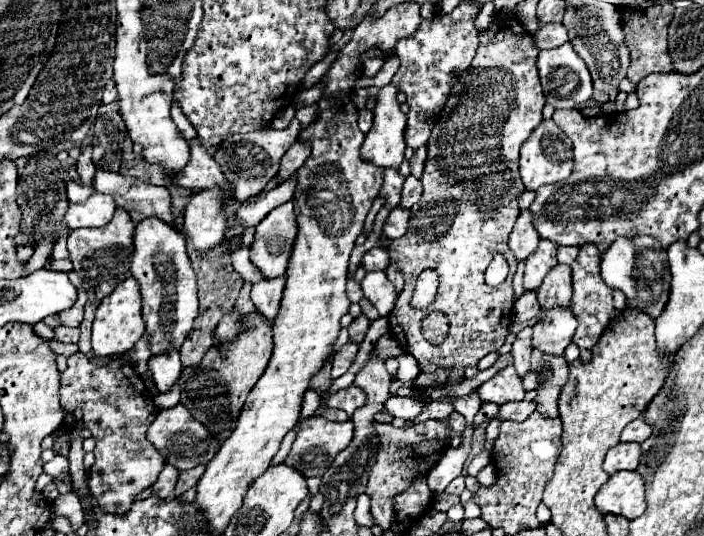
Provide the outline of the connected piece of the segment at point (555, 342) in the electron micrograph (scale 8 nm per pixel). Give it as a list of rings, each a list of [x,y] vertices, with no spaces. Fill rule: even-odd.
[[[543,309],[543,321],[533,327],[533,349],[547,355],[563,355],[577,329],[577,319],[571,309]]]

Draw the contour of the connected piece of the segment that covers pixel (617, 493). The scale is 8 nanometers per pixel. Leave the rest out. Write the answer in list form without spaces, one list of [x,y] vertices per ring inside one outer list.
[[[619,471],[595,495],[595,507],[601,515],[623,515],[637,519],[645,513],[645,485],[637,471]]]

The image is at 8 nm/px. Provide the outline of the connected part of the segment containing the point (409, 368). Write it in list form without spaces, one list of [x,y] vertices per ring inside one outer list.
[[[405,353],[399,357],[399,375],[393,379],[397,385],[403,385],[403,383],[411,383],[415,381],[415,377],[419,375],[419,363],[415,361],[413,355]]]

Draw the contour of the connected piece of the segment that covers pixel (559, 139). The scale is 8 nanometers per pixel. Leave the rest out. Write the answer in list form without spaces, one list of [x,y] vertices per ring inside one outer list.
[[[541,121],[541,125],[531,133],[531,137],[521,147],[521,179],[523,185],[531,191],[537,191],[541,185],[563,181],[571,175],[573,169],[573,145],[571,139],[555,125],[555,121]]]

